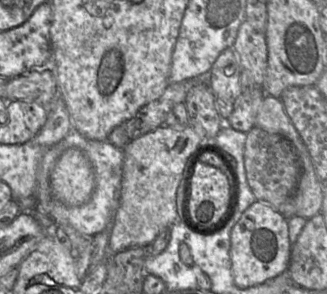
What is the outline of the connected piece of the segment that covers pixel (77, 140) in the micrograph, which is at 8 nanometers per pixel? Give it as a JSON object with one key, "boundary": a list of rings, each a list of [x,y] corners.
{"boundary":[[[74,132],[58,147],[81,150],[92,164],[95,175],[95,188],[91,198],[80,206],[66,206],[55,198],[48,205],[36,205],[36,211],[50,217],[56,225],[67,225],[81,234],[95,235],[112,224],[113,215],[121,195],[124,153],[108,140],[93,140]]]}

